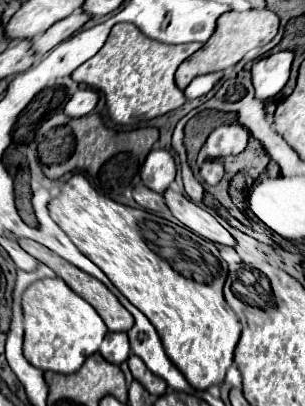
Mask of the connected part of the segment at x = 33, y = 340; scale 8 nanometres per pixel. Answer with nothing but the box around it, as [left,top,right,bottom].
[23,279,107,373]

